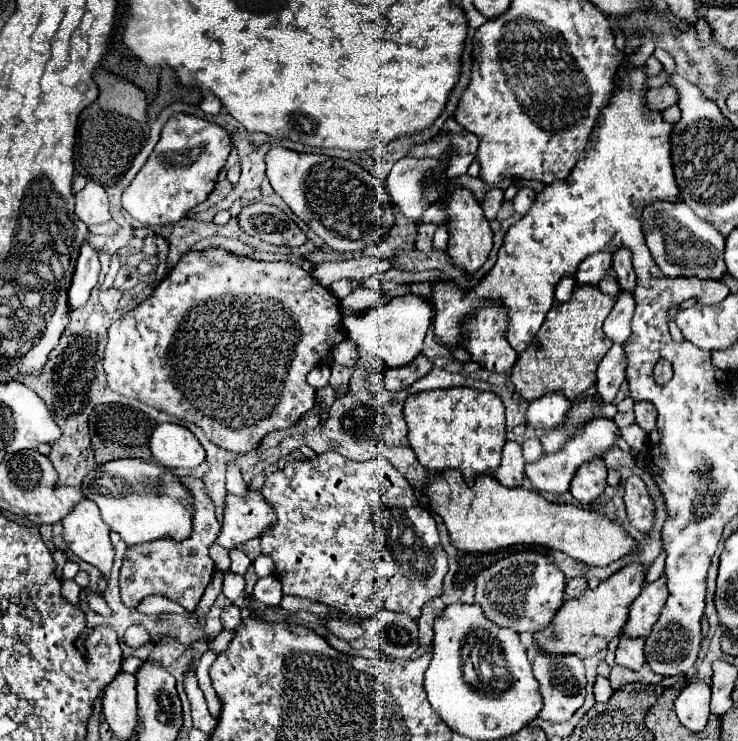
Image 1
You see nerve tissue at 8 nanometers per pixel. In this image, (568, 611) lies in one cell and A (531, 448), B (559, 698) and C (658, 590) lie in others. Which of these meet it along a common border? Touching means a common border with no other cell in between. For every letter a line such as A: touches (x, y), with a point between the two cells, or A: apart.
A: apart
B: touches (558, 654)
C: touches (628, 609)

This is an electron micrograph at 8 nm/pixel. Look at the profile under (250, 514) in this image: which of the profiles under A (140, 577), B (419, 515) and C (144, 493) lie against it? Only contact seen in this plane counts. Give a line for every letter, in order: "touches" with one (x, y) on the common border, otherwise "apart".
A: touches (219, 533)
B: touches (273, 509)
C: apart

